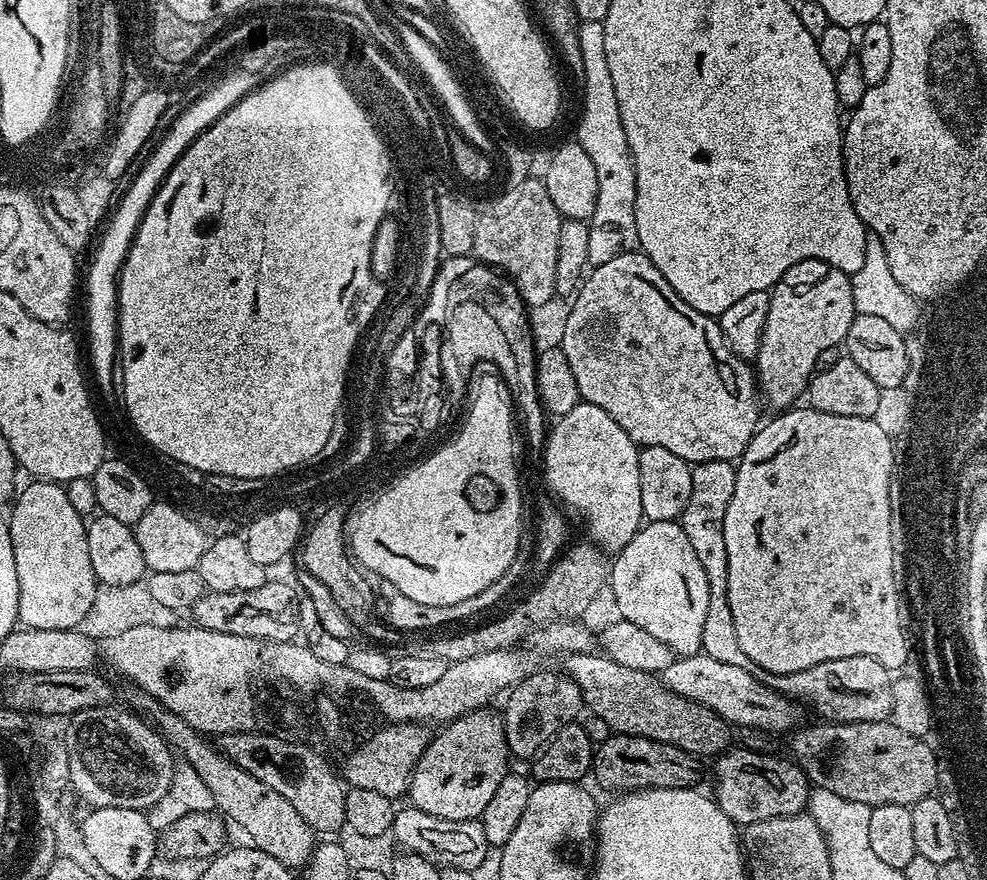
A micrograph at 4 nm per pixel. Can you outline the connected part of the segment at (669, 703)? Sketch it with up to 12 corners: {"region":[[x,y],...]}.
{"region":[[596,650],[563,671],[613,733],[701,758],[728,721]]}

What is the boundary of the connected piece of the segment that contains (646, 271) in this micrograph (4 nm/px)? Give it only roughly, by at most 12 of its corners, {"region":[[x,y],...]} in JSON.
{"region":[[639,250],[583,277],[560,348],[637,446],[739,461],[753,365]]}

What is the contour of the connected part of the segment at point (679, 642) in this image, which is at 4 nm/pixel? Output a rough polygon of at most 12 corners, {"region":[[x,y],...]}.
{"region":[[676,520],[610,564],[619,619],[702,649],[710,586]]}

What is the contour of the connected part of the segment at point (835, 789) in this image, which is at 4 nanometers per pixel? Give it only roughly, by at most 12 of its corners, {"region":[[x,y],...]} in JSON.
{"region":[[888,720],[815,722],[791,759],[837,801],[933,795],[937,751]]}

